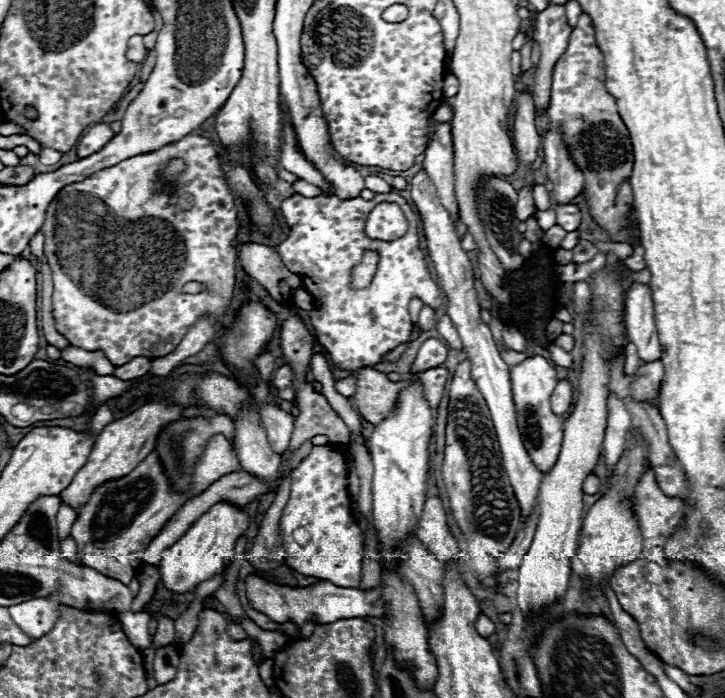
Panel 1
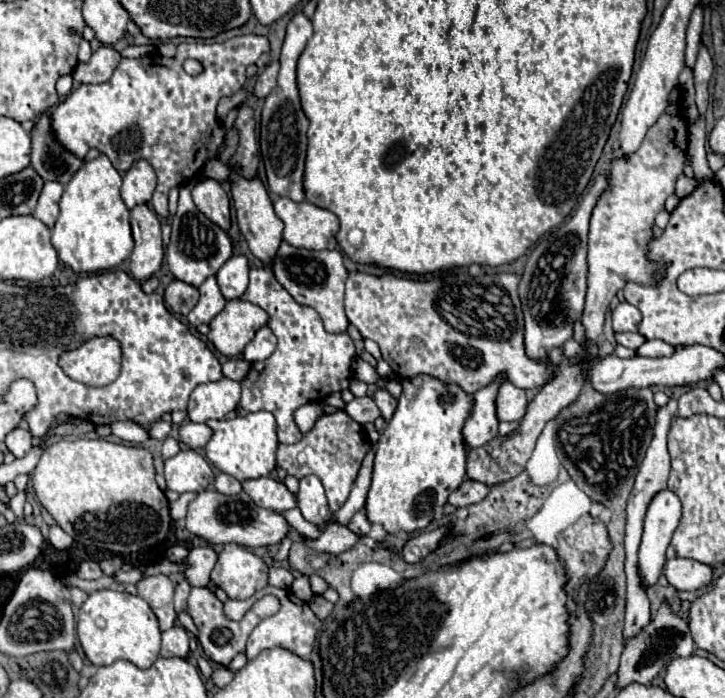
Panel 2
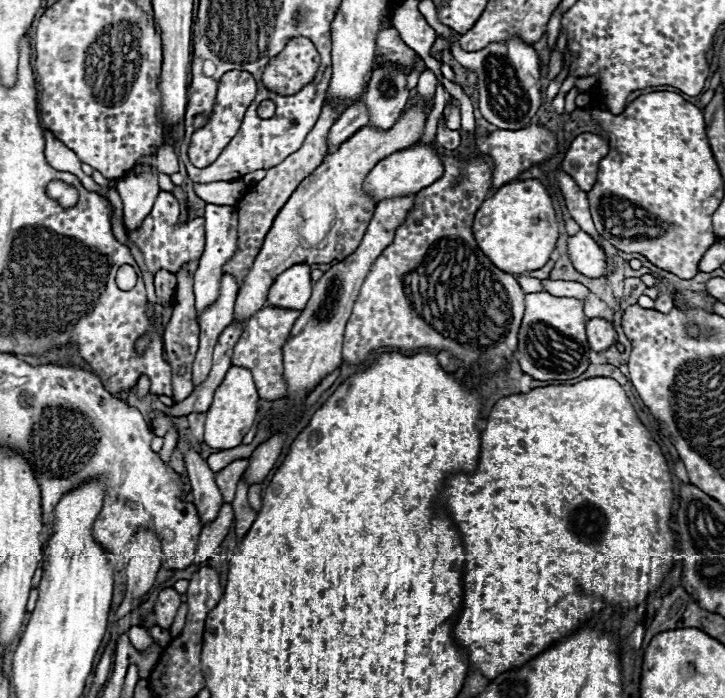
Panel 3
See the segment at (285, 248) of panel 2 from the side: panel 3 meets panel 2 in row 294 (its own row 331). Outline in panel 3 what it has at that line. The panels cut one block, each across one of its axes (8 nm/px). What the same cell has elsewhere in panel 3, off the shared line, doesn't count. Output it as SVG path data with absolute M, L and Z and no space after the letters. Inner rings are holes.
M412 196L406 198L392 198L384 200L376 206L374 218L368 224L368 230L360 242L360 246L346 256L342 262L336 262L324 276L314 282L312 296L302 310L300 318L296 320L286 344L284 344L284 378L288 384L288 408L290 410L296 402L306 398L306 392L314 388L324 376L334 372L342 364L342 338L344 338L344 326L350 318L350 308L354 306L354 300L358 296L358 288L362 286L362 280L366 278L366 272L370 270L370 264L382 254L386 246L390 246L390 240L394 240L394 232L398 224L406 218L406 212L410 212L414 204Z

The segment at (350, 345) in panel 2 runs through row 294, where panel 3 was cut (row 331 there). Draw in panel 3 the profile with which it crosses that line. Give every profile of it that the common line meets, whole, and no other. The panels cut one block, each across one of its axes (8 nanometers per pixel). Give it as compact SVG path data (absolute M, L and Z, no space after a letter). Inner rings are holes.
M264 306L244 324L242 336L234 346L232 364L248 368L254 374L254 382L258 388L260 398L264 400L278 400L288 394L288 386L284 380L284 366L282 366L282 346L290 336L294 322L298 320L300 310L288 310L278 306Z

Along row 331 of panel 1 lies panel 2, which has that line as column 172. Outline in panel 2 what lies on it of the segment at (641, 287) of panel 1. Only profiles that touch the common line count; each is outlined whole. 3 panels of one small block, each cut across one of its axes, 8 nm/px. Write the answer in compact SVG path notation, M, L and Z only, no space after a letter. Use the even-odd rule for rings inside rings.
M174 626L166 632L162 632L162 648L160 656L186 656L188 654L188 632L182 626Z

